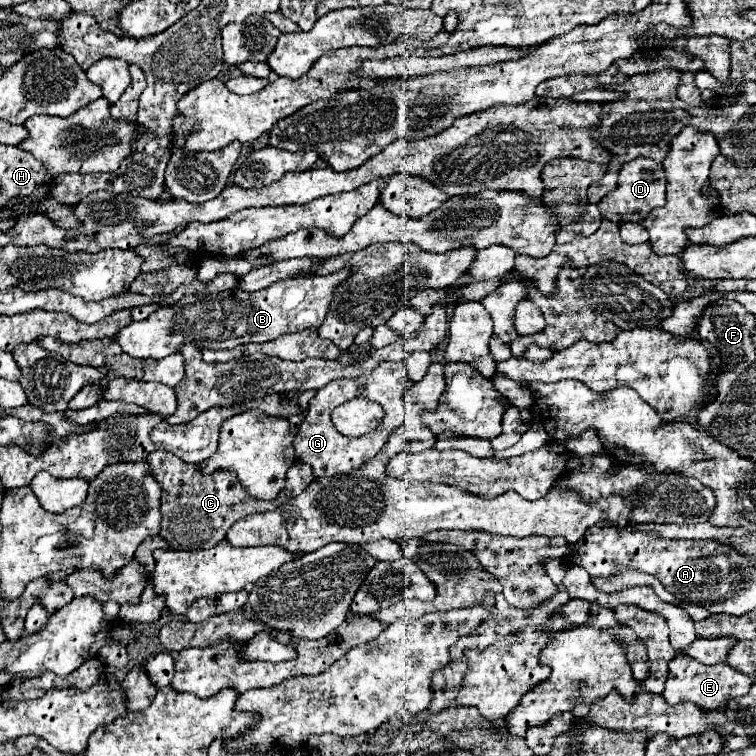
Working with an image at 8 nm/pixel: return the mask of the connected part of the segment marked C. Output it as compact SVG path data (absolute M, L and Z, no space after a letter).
M156 450L148 454L146 462L150 464L152 476L162 486L162 530L160 536L166 538L170 550L200 550L200 548L212 548L216 546L230 526L246 516L270 512L284 504L284 500L298 496L306 490L306 486L314 480L312 468L304 462L294 462L288 470L286 478L286 490L274 500L274 502L254 502L254 498L246 498L242 488L238 486L238 480L226 472L222 474L198 474L198 468L194 464L182 462L178 456Z

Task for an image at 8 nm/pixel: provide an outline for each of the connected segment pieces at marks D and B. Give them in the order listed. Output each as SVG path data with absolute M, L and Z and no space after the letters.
M636 158L620 168L616 188L598 202L598 208L602 220L624 224L624 222L642 222L650 214L650 210L664 204L666 204L666 174L662 164L650 158Z
M340 270L328 276L296 276L274 282L272 286L256 292L226 290L214 294L194 294L184 296L176 306L162 306L150 318L142 322L132 322L122 328L116 336L116 342L132 358L166 358L176 352L180 344L194 344L202 348L236 348L240 344L260 344L276 340L282 334L302 332L306 328L320 328L334 286L346 280L350 270Z

